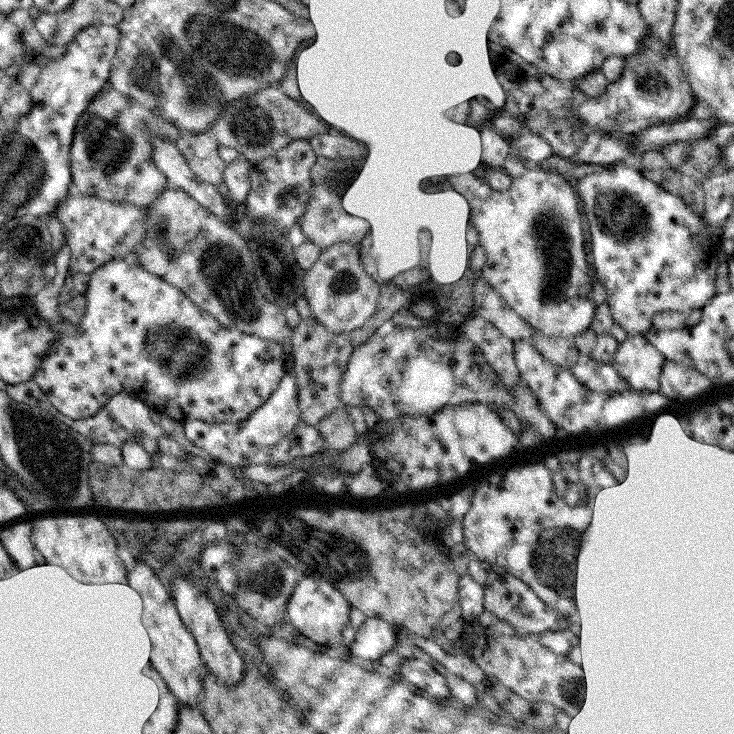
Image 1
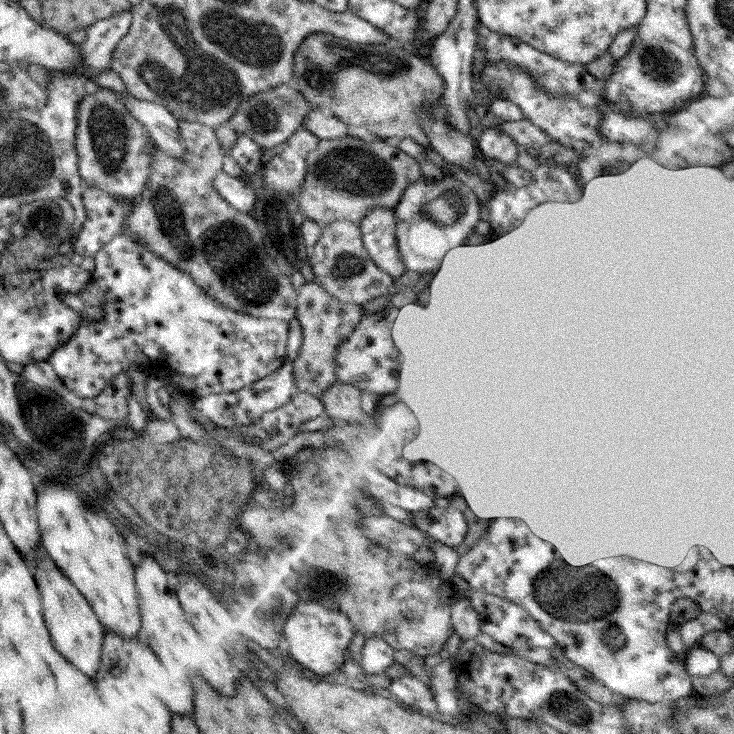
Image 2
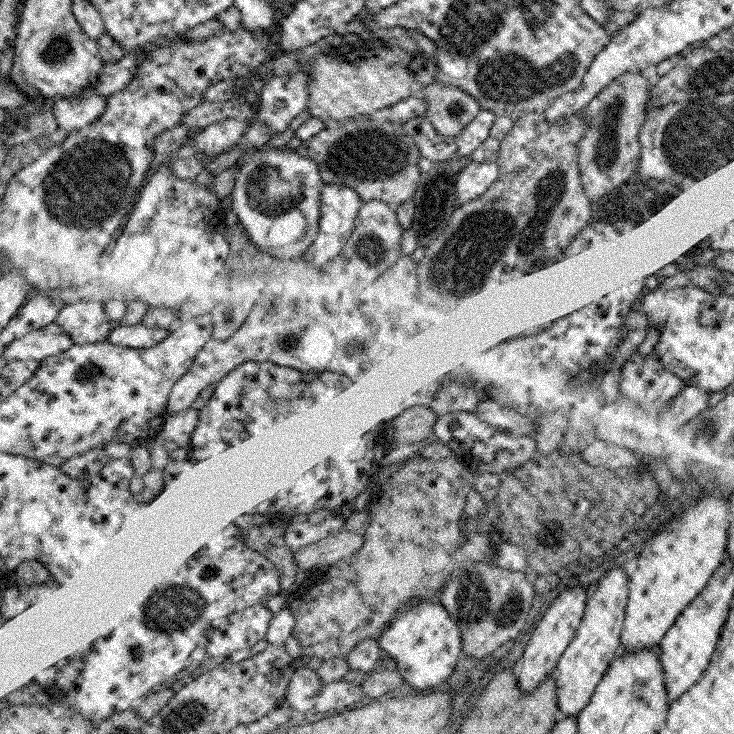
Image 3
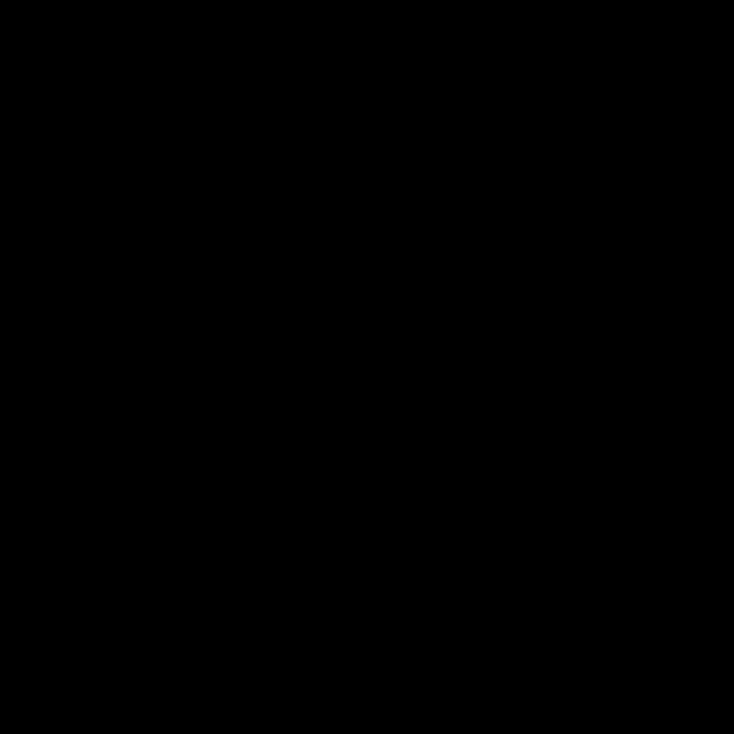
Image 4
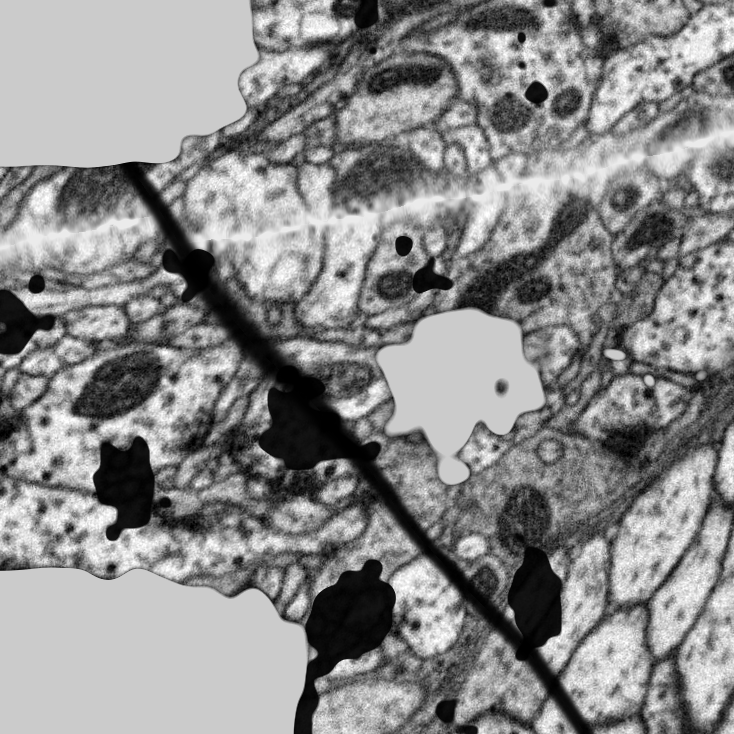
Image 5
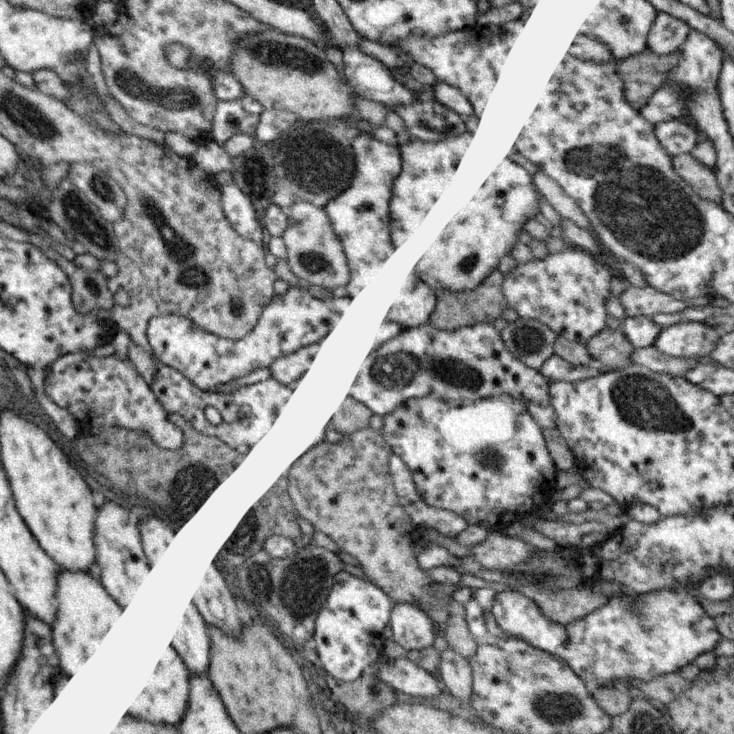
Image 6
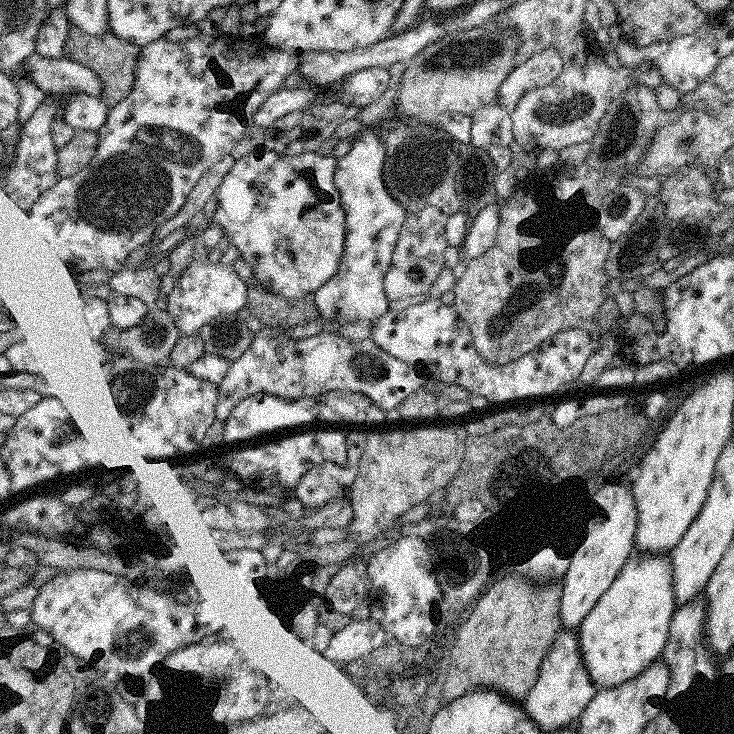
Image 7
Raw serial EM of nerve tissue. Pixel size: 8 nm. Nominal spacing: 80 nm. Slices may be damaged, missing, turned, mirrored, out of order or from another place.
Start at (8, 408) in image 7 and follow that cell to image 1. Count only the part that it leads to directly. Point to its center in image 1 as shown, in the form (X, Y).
(675, 382)

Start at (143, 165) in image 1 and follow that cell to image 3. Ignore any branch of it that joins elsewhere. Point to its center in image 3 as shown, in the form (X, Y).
(609, 151)

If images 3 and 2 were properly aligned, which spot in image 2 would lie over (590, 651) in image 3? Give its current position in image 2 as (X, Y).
(170, 624)

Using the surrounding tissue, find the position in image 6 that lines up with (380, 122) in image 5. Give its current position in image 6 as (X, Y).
(320, 104)

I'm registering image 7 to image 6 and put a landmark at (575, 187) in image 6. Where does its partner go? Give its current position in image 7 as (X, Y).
(189, 175)

